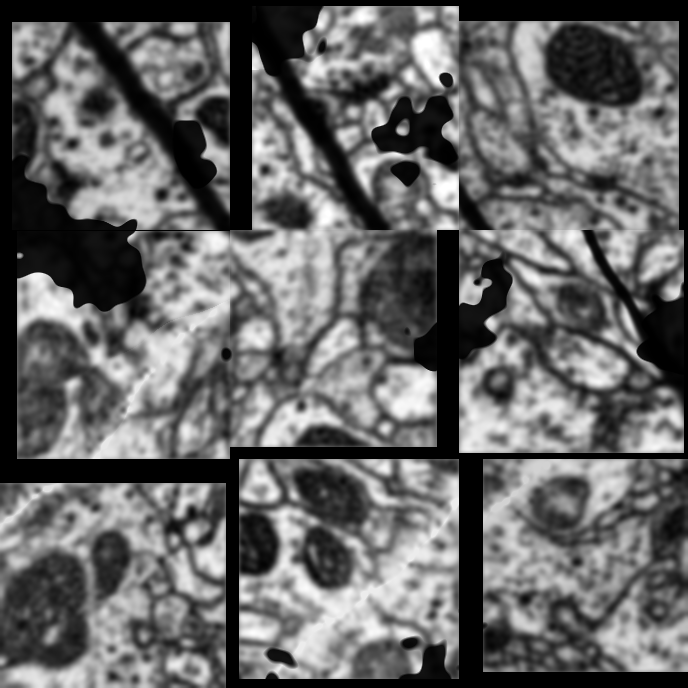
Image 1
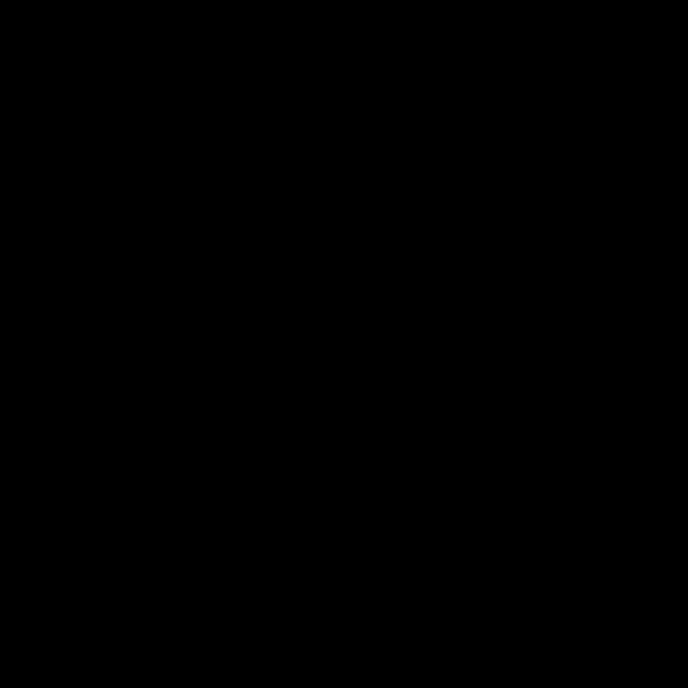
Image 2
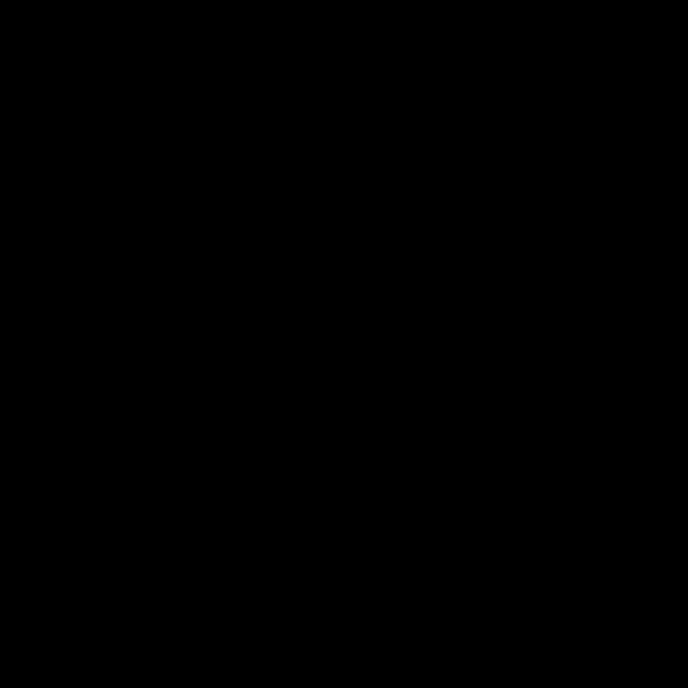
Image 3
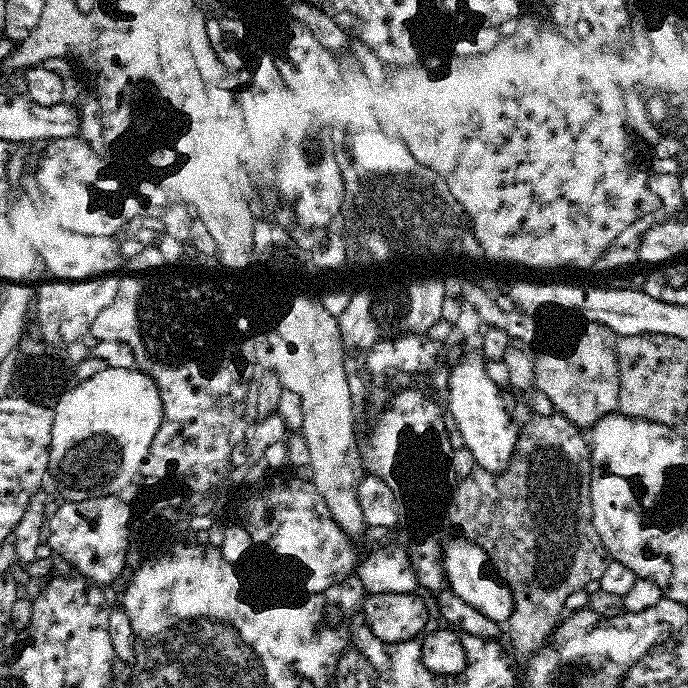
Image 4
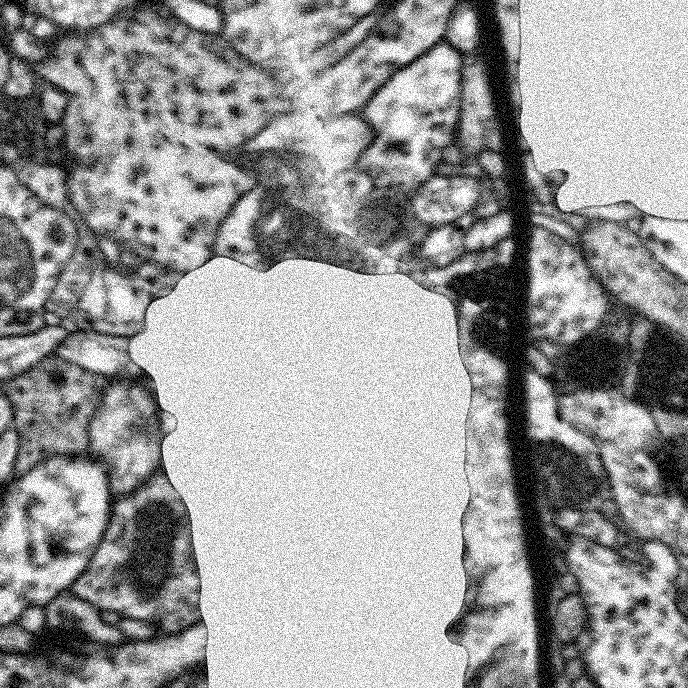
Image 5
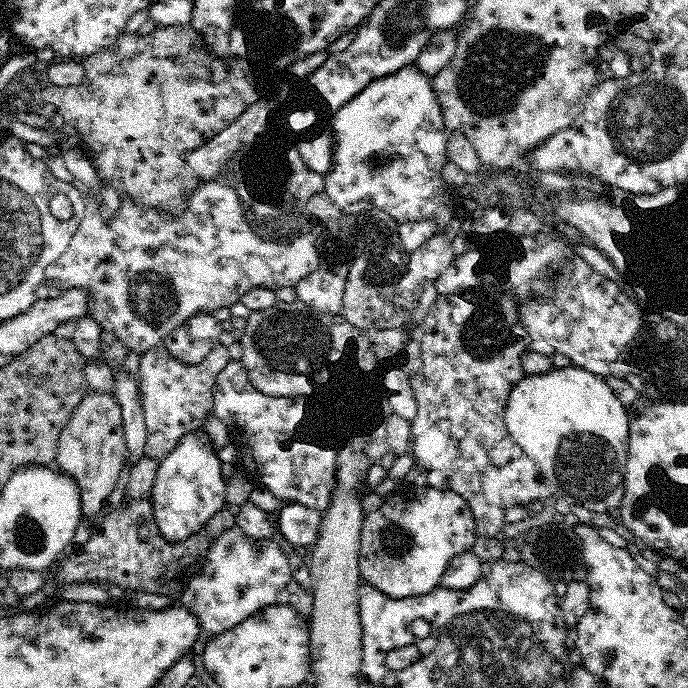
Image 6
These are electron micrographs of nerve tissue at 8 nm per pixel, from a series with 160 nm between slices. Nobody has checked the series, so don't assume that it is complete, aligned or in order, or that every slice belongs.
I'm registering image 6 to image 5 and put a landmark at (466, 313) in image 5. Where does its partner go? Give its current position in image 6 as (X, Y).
(448, 322)

